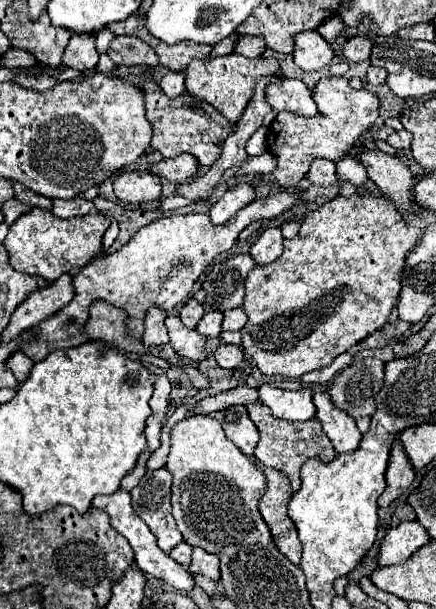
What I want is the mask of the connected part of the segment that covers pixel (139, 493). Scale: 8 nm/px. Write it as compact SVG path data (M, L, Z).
M160 467L154 471L148 469L140 483L130 491L134 511L148 523L150 531L158 539L160 549L166 553L170 553L182 541L172 517L170 487L172 473L166 467Z

